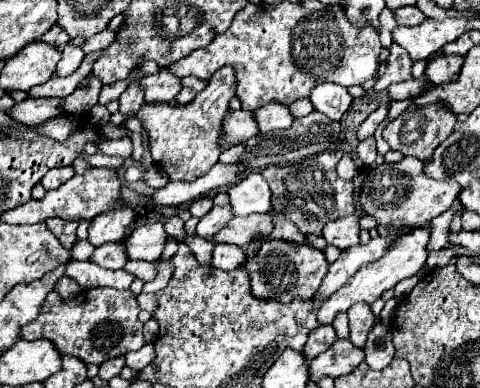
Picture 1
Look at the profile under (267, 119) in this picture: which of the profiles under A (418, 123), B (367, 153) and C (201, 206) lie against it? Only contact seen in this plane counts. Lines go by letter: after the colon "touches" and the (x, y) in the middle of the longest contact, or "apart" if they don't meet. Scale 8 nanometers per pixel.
A: apart
B: apart
C: apart

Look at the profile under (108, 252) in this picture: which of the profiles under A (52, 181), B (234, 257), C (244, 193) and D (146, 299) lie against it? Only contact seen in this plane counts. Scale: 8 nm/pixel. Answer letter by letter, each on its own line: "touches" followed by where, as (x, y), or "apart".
A: apart
B: apart
C: apart
D: apart

